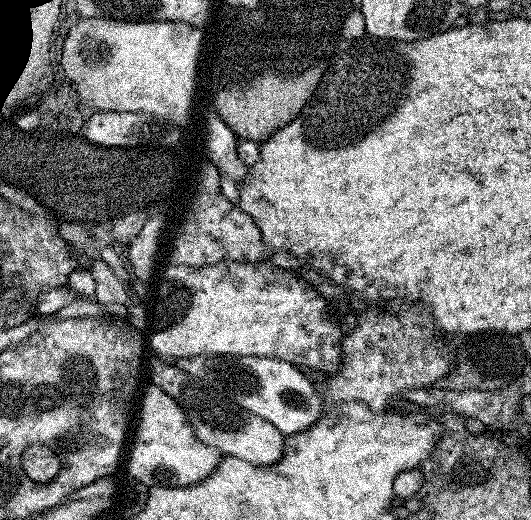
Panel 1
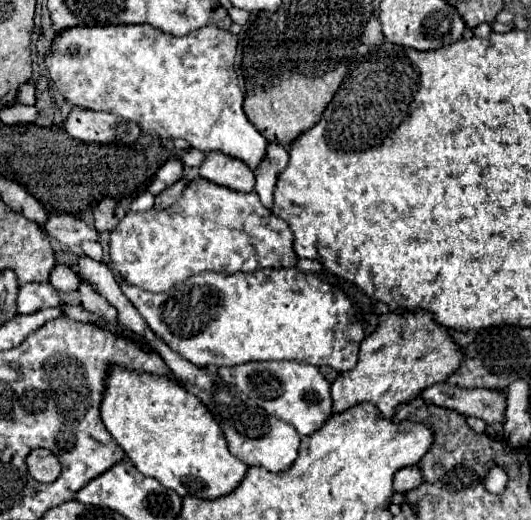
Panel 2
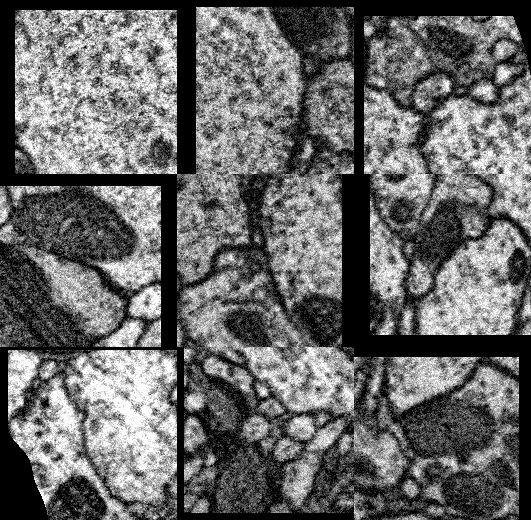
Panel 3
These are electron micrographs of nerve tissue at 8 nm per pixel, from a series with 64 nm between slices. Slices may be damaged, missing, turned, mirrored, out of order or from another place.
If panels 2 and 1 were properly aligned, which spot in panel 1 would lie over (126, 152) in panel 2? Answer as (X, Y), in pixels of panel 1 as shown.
(162, 155)

